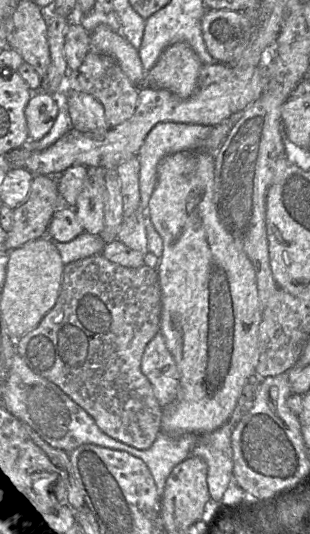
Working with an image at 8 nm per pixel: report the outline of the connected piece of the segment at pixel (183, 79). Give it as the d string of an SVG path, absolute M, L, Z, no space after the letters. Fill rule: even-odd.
M184 42L168 46L145 73L145 86L169 90L180 98L190 97L197 88L202 66L197 54Z

